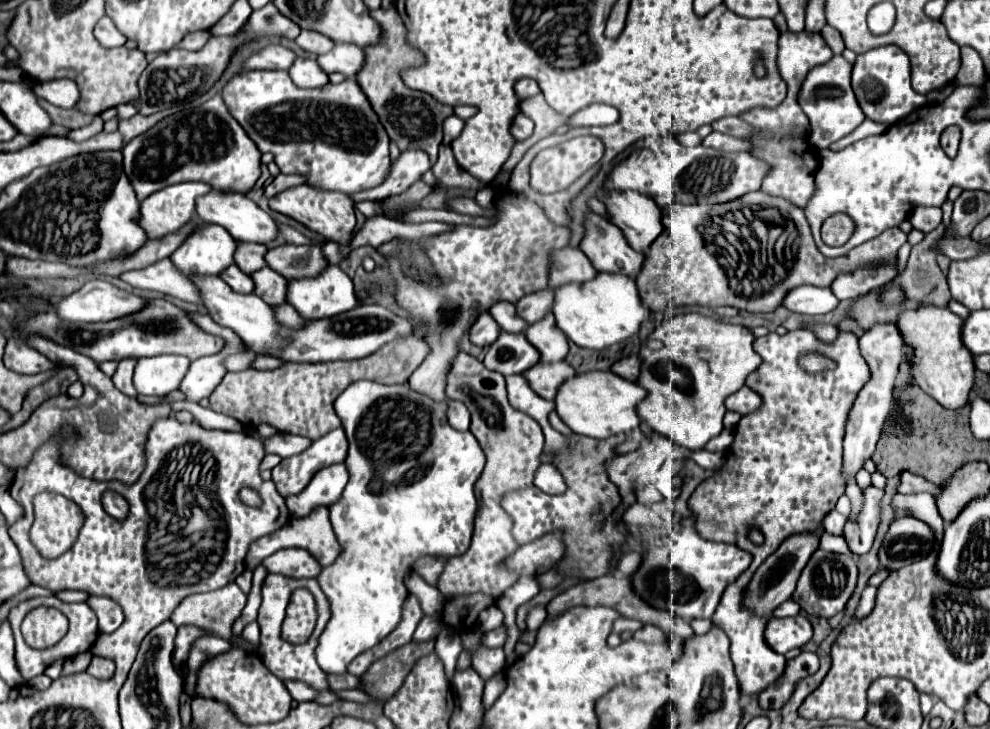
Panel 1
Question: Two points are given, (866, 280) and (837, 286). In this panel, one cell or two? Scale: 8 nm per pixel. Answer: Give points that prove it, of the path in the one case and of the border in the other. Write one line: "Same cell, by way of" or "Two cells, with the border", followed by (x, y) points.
Same cell, by way of (853, 284)

